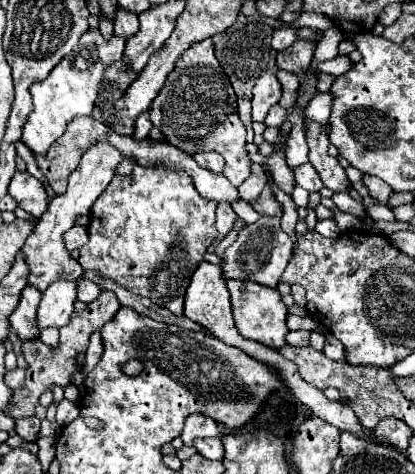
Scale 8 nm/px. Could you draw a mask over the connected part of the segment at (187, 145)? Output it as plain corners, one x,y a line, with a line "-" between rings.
210,38
190,46
186,54
188,68
176,66
168,74
162,90
150,106
150,120
154,128
164,132
166,138
172,140
174,134
174,146
190,156
198,152
218,152
224,156
224,176
232,184
240,186
250,176
252,160
246,150
246,128
238,118
234,88
214,56

